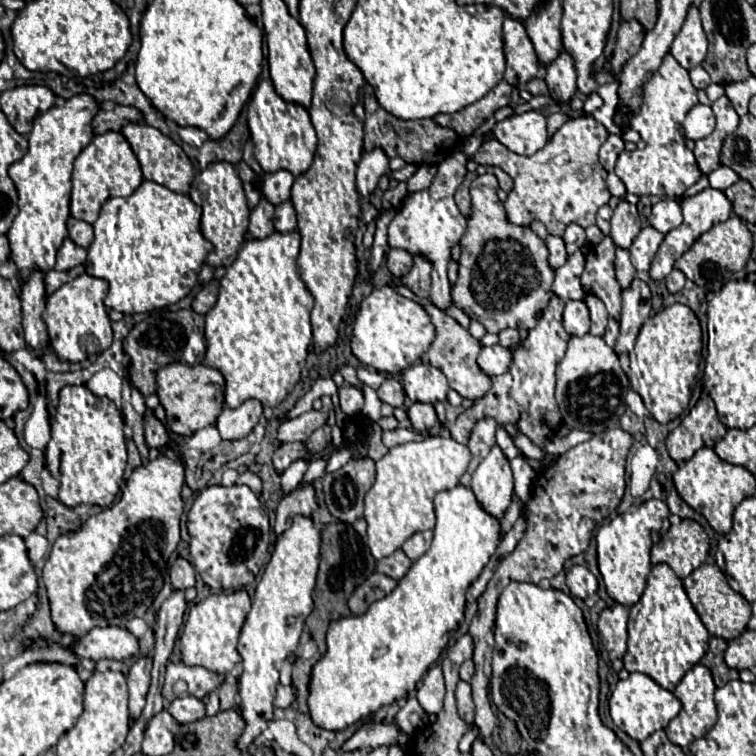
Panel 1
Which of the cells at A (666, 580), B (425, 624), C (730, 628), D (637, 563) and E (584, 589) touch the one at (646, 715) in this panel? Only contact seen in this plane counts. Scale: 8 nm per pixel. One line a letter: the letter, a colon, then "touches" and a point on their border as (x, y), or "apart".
A: touches (652, 679)
B: apart
C: apart
D: apart
E: apart

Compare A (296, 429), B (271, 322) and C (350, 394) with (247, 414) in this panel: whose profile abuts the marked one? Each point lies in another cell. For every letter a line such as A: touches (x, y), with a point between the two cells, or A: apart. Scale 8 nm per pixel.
A: apart
B: touches (247, 399)
C: apart

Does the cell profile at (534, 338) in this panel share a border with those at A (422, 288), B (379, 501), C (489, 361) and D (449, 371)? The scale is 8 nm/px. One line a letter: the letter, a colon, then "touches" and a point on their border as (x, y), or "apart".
A: apart
B: touches (456, 439)
C: touches (508, 368)
D: touches (486, 391)

